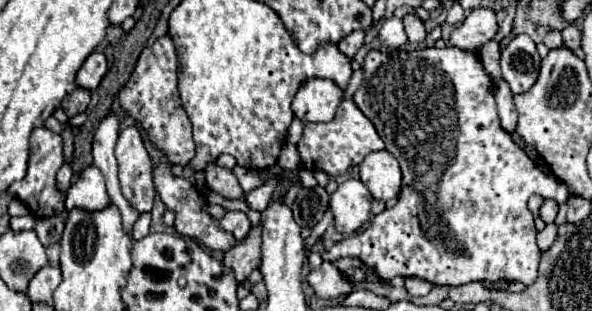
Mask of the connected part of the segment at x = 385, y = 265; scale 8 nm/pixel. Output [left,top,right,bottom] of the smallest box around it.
[322,47,568,285]

